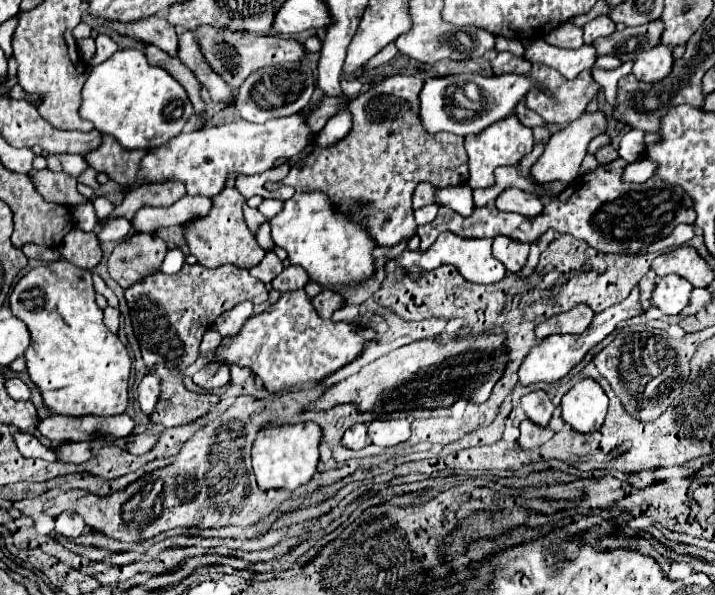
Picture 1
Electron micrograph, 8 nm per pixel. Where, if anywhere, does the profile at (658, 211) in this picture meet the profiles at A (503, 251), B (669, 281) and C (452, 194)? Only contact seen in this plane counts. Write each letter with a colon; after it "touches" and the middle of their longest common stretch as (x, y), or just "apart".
A: touches (511, 238)
B: apart
C: touches (456, 212)

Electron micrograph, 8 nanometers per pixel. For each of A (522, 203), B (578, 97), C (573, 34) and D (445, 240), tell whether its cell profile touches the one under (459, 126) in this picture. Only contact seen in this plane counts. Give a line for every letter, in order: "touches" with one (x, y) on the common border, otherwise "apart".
A: apart
B: touches (531, 79)
C: apart
D: apart

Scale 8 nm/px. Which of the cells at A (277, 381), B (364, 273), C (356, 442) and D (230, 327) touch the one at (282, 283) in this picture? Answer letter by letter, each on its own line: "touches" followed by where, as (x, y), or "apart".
A: touches (292, 290)
B: touches (303, 268)
C: apart
D: apart

